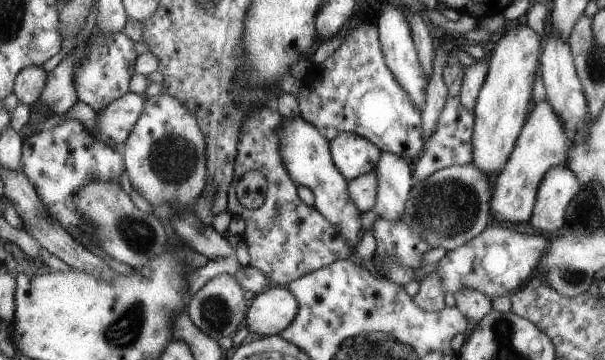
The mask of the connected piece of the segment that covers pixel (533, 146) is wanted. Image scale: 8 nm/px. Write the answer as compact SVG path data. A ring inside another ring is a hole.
M550 101L534 105L529 119L525 122L521 138L509 156L502 172L496 178L490 205L491 213L500 220L500 223L522 224L528 223L533 216L537 191L549 168L558 165L565 166L569 162L570 152L574 150L576 141L565 131L564 121L554 110Z

